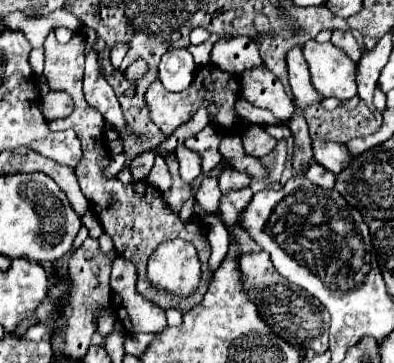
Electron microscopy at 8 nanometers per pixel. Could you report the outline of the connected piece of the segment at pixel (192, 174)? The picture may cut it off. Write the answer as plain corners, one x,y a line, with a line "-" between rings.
178,145
176,147
176,157
180,161
180,177
186,181
186,183
192,183
200,173
202,173
202,157
194,155
196,151
192,149
186,149
184,145

